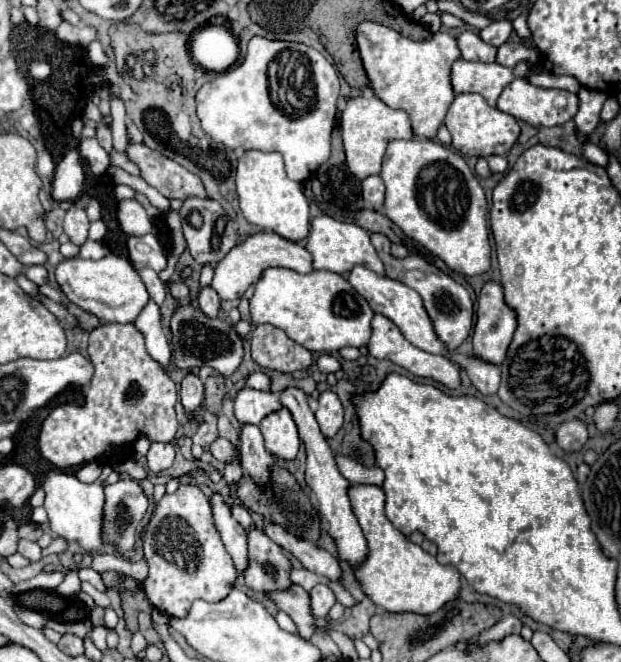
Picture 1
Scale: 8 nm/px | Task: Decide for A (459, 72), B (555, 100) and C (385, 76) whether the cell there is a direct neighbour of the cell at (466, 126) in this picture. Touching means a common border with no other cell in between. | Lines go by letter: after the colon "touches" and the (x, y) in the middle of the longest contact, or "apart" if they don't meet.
A: touches (478, 94)
B: touches (506, 112)
C: touches (448, 109)

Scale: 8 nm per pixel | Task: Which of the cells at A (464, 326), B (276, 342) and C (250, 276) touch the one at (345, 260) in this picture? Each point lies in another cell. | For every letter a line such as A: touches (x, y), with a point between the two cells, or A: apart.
A: touches (378, 254)
B: apart
C: touches (311, 255)

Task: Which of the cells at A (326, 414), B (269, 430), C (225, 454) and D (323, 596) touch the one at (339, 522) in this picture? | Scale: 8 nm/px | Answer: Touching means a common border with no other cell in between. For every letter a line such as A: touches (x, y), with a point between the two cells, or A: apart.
A: touches (319, 427)
B: touches (295, 423)
C: apart
D: apart

